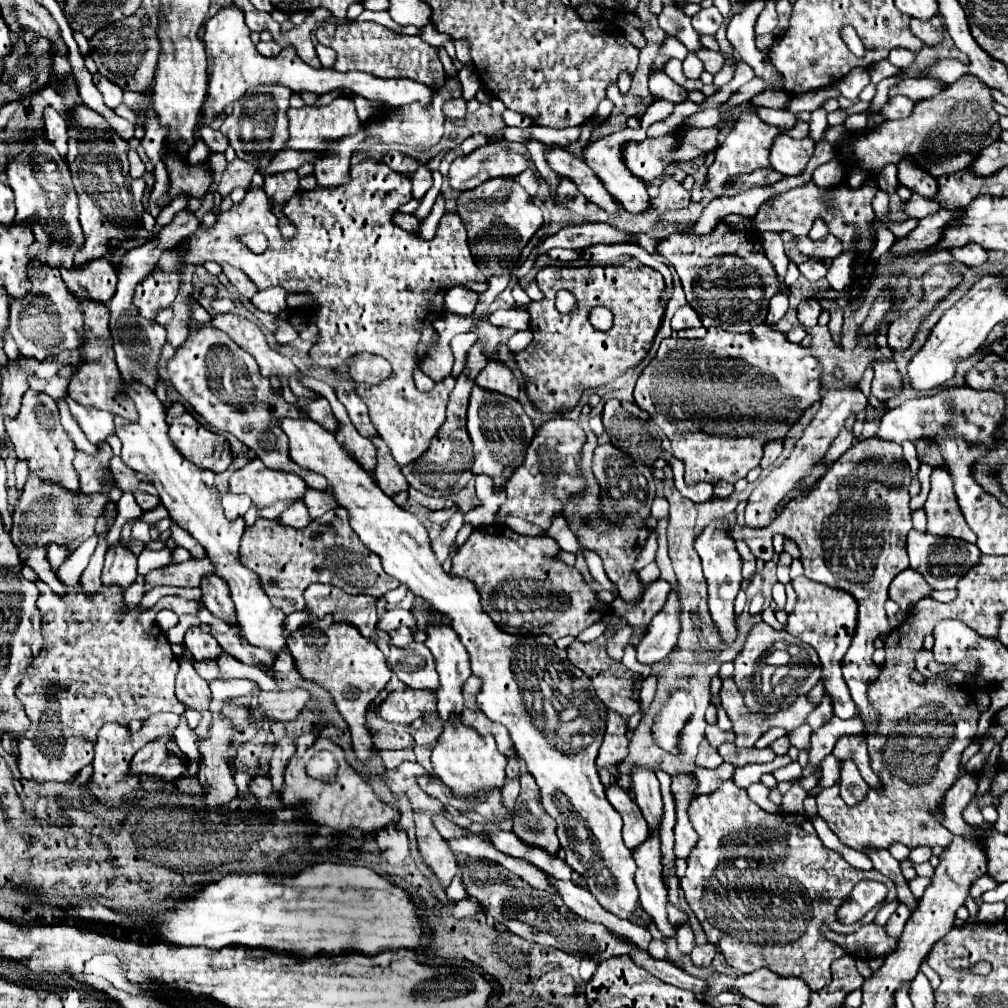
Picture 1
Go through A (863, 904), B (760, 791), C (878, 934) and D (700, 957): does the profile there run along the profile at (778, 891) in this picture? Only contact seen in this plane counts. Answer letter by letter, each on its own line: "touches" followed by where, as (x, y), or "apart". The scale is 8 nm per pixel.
A: touches (849, 894)
B: touches (759, 805)
C: touches (831, 939)
D: touches (714, 945)

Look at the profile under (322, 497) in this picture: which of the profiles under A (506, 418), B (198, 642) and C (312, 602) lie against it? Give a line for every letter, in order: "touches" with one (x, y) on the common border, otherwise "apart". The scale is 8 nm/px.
A: apart
B: apart
C: apart

